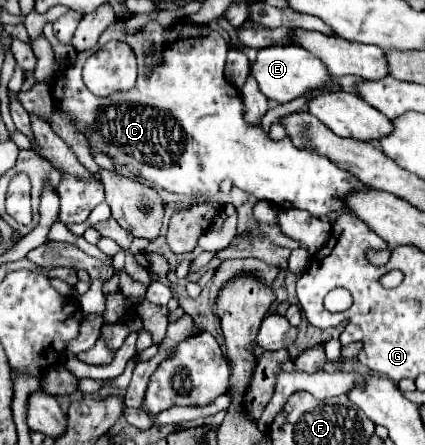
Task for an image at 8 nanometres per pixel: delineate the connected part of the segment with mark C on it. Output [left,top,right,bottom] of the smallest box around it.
[52,21,366,217]

